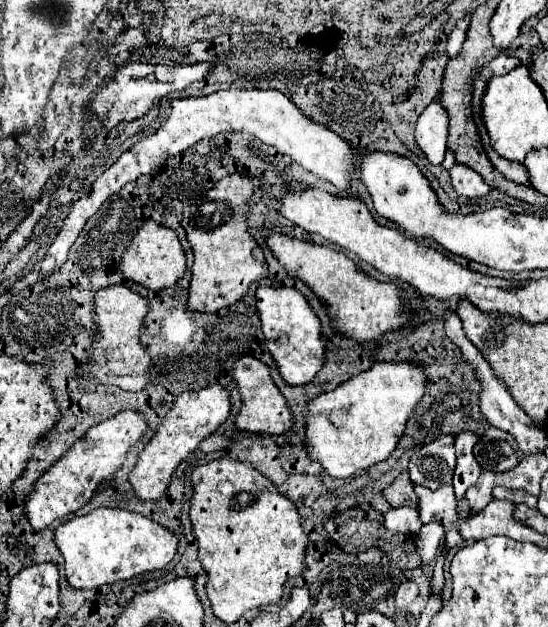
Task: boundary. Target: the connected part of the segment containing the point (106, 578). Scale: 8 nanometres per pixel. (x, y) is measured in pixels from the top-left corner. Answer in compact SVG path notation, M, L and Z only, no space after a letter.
M95 508L87 516L73 518L55 528L53 536L65 558L65 578L71 588L99 588L133 578L149 570L165 568L177 552L177 536L157 522L121 508Z

